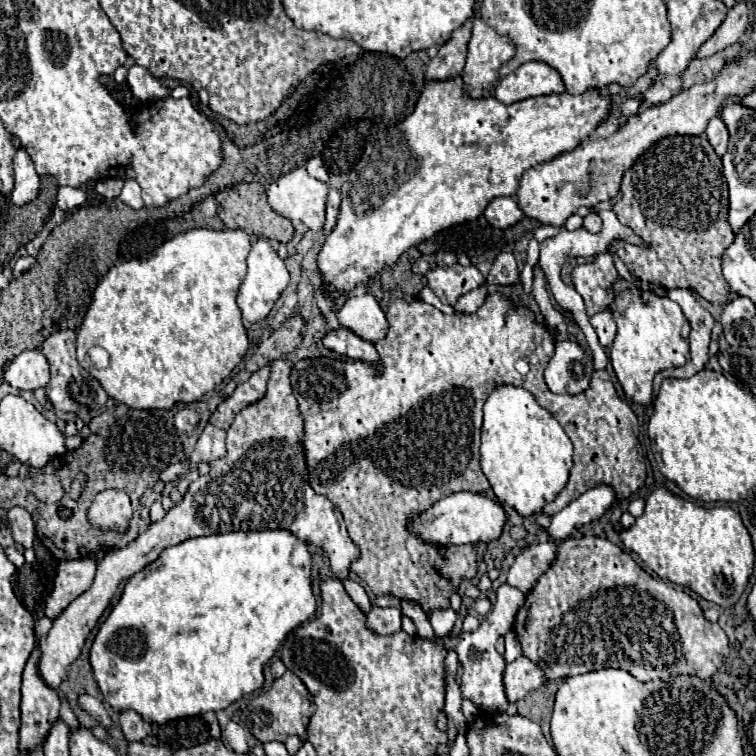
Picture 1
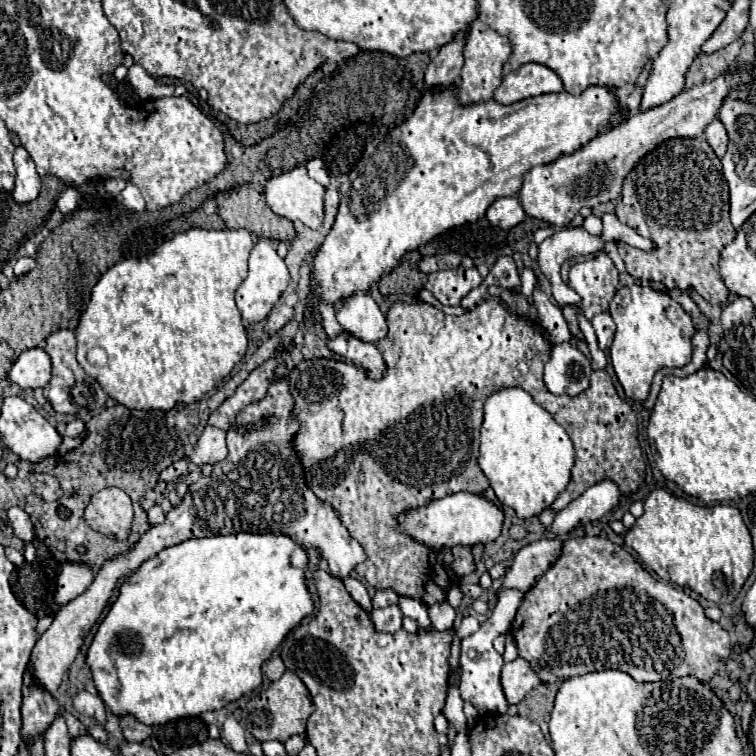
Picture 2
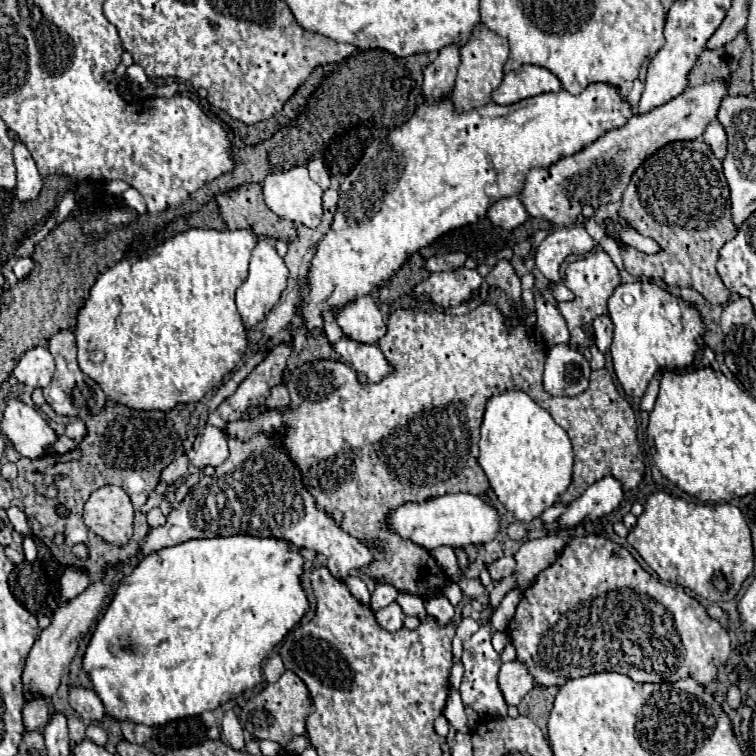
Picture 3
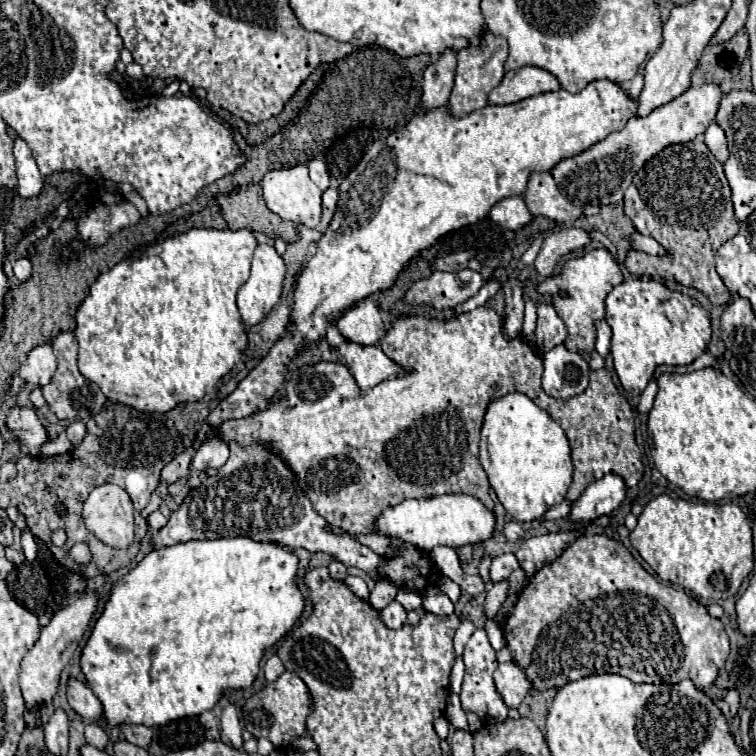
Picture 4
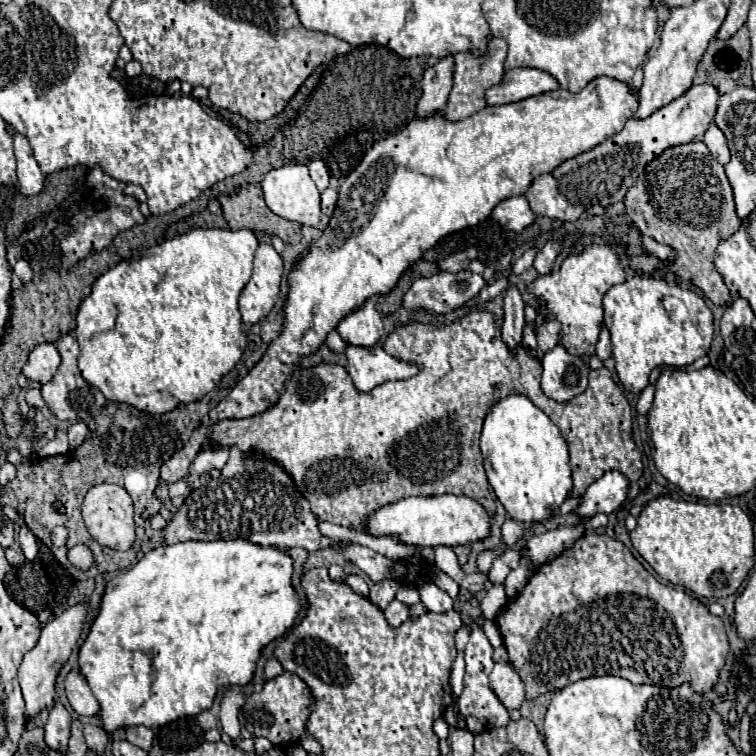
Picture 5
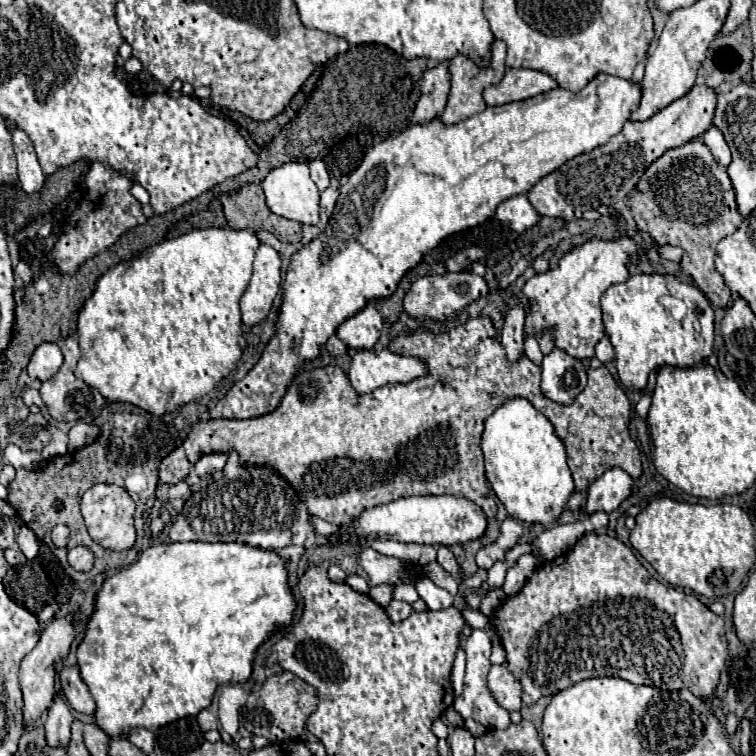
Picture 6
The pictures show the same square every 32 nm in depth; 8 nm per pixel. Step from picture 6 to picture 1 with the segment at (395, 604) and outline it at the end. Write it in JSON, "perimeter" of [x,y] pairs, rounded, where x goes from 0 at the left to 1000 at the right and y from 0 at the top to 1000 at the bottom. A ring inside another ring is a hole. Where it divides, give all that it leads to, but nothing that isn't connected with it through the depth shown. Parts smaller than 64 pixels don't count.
{"perimeter":[[[492,804],[492,810],[487,810],[487,828],[497,839],[526,836],[532,831],[529,820],[532,820],[529,804]]]}

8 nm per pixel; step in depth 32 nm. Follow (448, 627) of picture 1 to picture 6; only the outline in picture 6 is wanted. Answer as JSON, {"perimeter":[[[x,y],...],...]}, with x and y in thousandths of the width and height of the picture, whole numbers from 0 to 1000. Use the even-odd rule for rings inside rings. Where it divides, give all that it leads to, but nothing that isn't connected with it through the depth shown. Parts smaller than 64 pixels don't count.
{"perimeter":[[[556,762],[550,767],[550,780],[556,786],[556,791],[566,799],[569,807],[585,807],[585,804],[593,804],[598,802],[598,786],[587,778],[579,778],[566,762]]]}

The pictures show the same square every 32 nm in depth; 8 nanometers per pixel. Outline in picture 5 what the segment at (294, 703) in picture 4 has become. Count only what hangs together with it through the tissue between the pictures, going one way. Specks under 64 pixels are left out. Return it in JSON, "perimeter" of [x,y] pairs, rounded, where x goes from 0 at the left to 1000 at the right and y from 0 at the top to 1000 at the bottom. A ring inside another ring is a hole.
{"perimeter":[[[376,889],[360,899],[352,899],[344,915],[328,921],[325,931],[317,939],[317,955],[333,974],[349,974],[362,987],[392,981],[405,968],[405,952],[415,939],[413,913],[386,889]]]}

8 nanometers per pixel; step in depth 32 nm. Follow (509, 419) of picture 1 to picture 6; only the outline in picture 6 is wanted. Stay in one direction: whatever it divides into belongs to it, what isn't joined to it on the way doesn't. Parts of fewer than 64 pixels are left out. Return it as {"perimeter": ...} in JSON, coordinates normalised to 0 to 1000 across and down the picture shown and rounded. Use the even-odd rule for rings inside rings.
{"perimeter":[[[696,526],[669,529],[646,556],[638,574],[643,632],[680,688],[730,696],[746,677],[759,651],[757,624],[749,614],[743,582],[733,574],[728,556]]]}

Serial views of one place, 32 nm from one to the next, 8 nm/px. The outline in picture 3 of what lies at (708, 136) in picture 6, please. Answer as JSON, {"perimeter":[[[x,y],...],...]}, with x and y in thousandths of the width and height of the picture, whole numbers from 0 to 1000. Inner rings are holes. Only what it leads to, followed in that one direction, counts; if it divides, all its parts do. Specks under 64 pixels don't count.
{"perimeter":[[[944,159],[944,161],[934,169],[934,175],[931,175],[931,188],[939,193],[939,198],[944,201],[944,206],[947,206],[950,212],[958,212],[958,206],[960,206],[960,175],[958,175],[958,169],[952,167],[950,159]]]}

